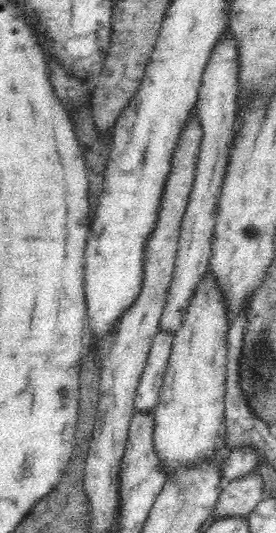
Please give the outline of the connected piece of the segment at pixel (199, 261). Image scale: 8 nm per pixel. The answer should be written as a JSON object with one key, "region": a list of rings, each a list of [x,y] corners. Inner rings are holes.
{"region":[[[232,33],[224,35],[215,45],[205,66],[198,100],[195,107],[203,128],[203,137],[198,155],[197,171],[190,193],[188,207],[182,217],[177,255],[167,298],[158,320],[158,332],[172,333],[180,330],[202,277],[207,273],[210,258],[210,240],[214,236],[214,224],[218,214],[221,188],[229,161],[228,152],[235,139],[236,96],[238,96],[238,52]]]}

